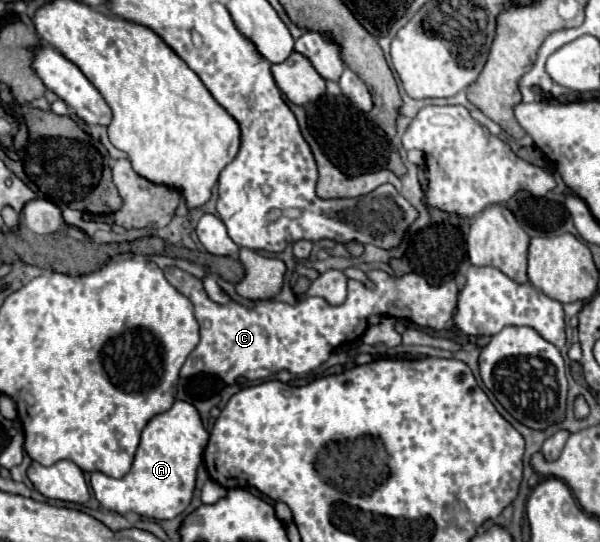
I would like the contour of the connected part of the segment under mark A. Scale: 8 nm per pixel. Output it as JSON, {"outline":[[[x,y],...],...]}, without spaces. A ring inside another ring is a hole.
{"outline":[[[177,400],[167,412],[155,416],[145,426],[131,470],[123,478],[111,478],[103,472],[93,472],[89,478],[91,490],[99,504],[111,512],[135,512],[151,520],[171,520],[179,516],[191,502],[197,466],[203,460],[207,440],[209,434],[203,428],[195,406]]]}

